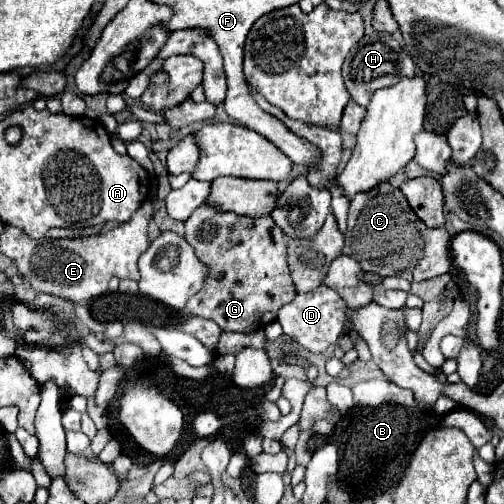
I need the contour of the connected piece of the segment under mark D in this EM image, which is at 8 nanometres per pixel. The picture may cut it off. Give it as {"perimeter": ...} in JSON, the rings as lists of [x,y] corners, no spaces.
{"perimeter":[[[318,286],[312,292],[298,294],[290,304],[282,306],[278,312],[278,322],[282,324],[284,334],[310,352],[324,352],[328,346],[332,346],[344,330],[344,320],[346,320],[346,302],[338,292],[326,286]]]}

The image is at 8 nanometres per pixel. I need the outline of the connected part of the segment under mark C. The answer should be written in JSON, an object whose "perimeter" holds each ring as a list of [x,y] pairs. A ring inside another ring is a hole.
{"perimeter":[[[384,182],[372,192],[356,194],[354,200],[350,200],[348,230],[344,234],[342,254],[354,258],[366,272],[400,276],[408,282],[422,282],[450,270],[450,240],[452,236],[446,232],[446,228],[430,230],[424,226],[424,222],[412,212],[404,194]]]}

